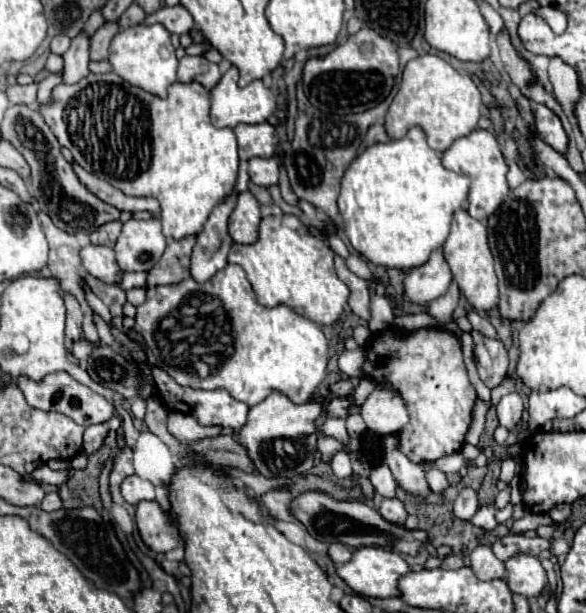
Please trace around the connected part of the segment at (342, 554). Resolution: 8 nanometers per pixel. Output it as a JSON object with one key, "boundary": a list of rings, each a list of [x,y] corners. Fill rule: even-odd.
{"boundary":[[[332,543],[328,547],[328,557],[336,563],[336,565],[342,565],[346,563],[350,557],[352,557],[352,551],[348,547],[344,547],[342,543]]]}

